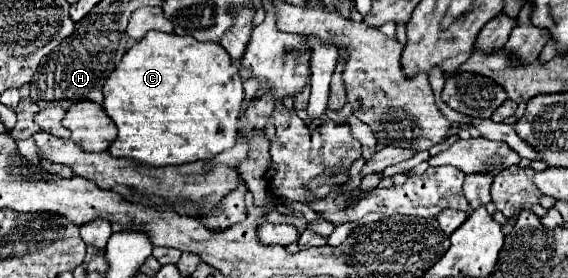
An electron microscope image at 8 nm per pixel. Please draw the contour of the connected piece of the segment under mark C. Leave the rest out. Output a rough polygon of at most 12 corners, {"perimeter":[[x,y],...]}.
{"perimeter":[[148,32],[102,90],[112,156],[230,150],[244,88],[220,44]]}

